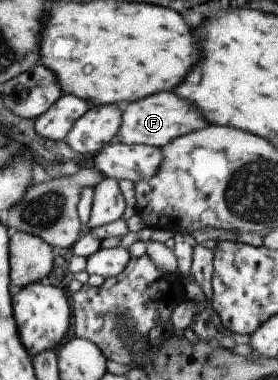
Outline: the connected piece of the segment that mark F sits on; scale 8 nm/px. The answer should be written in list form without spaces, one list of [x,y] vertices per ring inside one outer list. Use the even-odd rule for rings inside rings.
[[[156,93],[122,105],[120,129],[116,132],[114,141],[122,145],[146,144],[161,148],[173,139],[178,139],[200,127],[204,127],[204,121],[198,119],[198,111],[188,101],[182,101],[174,93]]]

